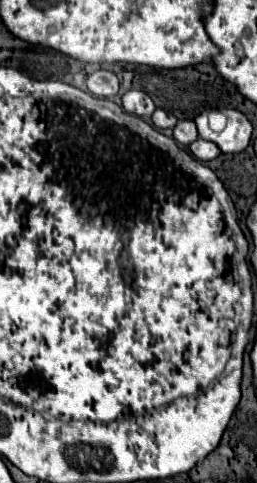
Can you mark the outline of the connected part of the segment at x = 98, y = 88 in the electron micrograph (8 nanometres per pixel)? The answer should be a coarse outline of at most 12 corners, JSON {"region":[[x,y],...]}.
{"region":[[106,69],[94,71],[88,89],[96,97],[114,97],[118,77]]}

